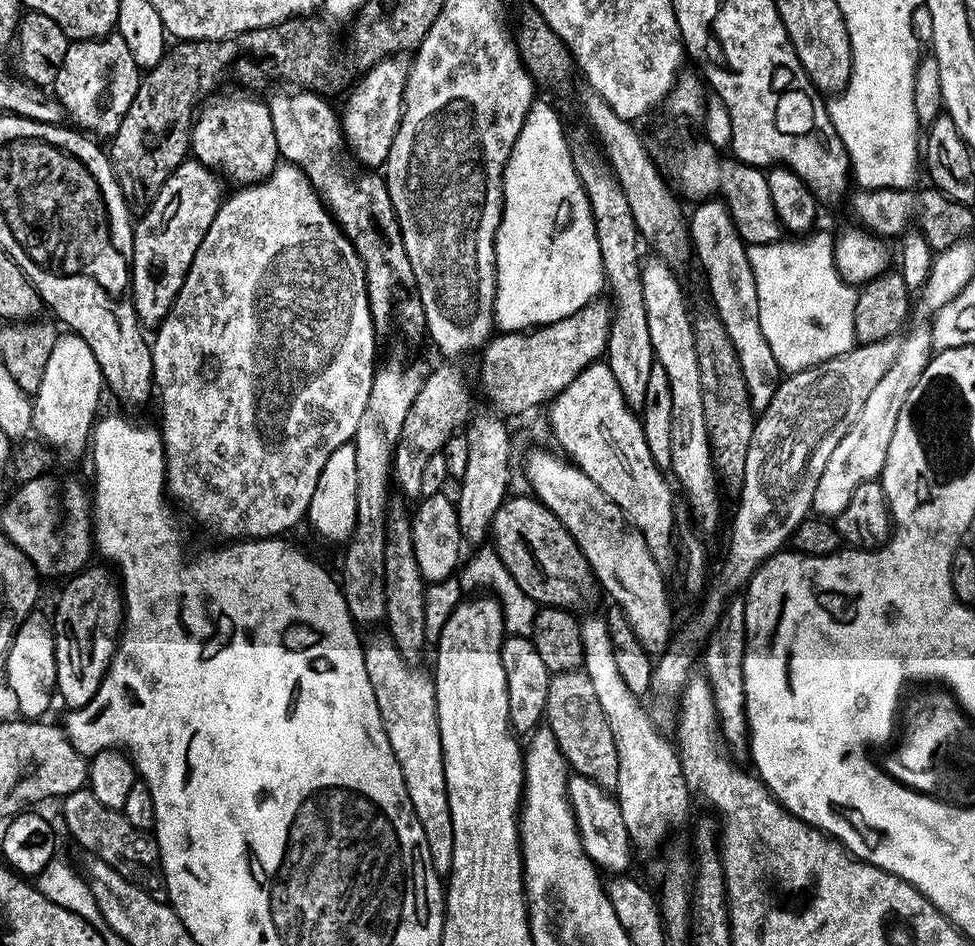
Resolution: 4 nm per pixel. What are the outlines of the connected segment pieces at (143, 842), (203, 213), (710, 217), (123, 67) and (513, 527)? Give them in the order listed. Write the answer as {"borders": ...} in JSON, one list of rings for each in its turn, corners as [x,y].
{"borders":[[[[87,787],[74,790],[74,794],[63,797],[62,804],[68,832],[85,848],[85,853],[108,863],[126,879],[144,888],[154,899],[167,901],[168,889],[164,887],[160,848],[147,831],[132,826],[124,817],[123,811],[102,806],[102,802],[98,802],[98,798],[94,798],[94,794]]],[[[196,159],[184,160],[171,172],[154,202],[143,211],[143,217],[133,225],[129,272],[132,301],[141,325],[159,327],[172,309],[198,246],[223,204],[222,183],[219,173]]],[[[719,198],[701,200],[690,212],[687,221],[691,247],[696,248],[696,256],[704,267],[704,276],[708,279],[708,296],[716,317],[722,322],[730,342],[738,354],[742,366],[742,378],[746,378],[746,390],[750,394],[752,411],[759,414],[770,406],[776,387],[782,379],[782,364],[776,359],[770,342],[766,342],[764,325],[758,310],[758,282],[754,282],[754,270],[750,266],[748,248],[738,234],[736,223],[728,212],[728,207]]],[[[119,34],[101,36],[98,40],[69,43],[66,58],[58,70],[54,95],[69,117],[73,116],[85,133],[93,137],[111,138],[118,130],[142,79],[142,70],[134,62],[134,54]]],[[[509,495],[494,514],[490,540],[496,543],[495,555],[506,566],[510,578],[537,605],[576,610],[591,598],[592,588],[597,587],[596,577],[570,530],[535,495],[527,495]]]]}

